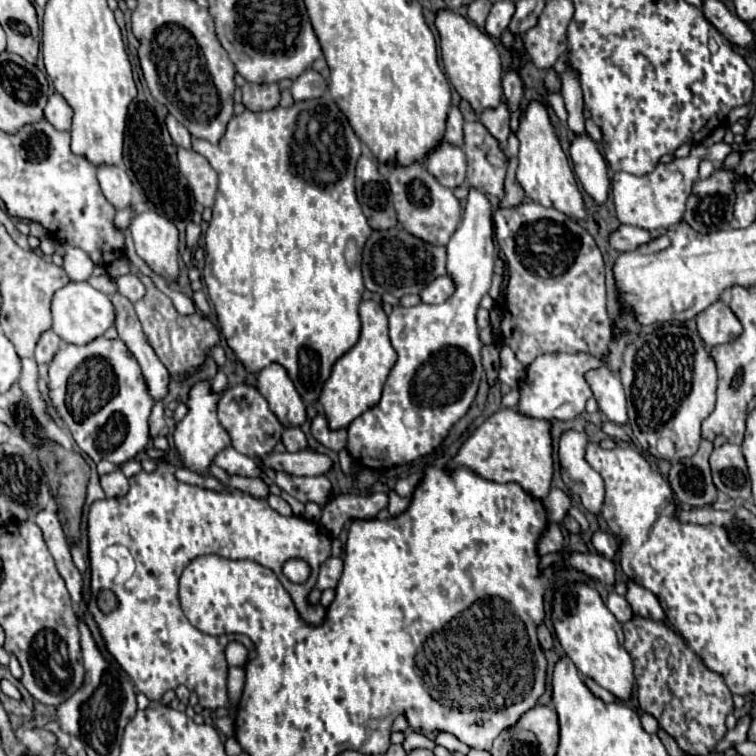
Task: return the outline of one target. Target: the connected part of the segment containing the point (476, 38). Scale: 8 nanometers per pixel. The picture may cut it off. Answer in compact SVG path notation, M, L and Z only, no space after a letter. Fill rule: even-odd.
M440 10L436 16L436 28L440 32L444 68L456 92L472 106L478 116L488 108L498 108L502 102L502 62L492 38L452 10Z

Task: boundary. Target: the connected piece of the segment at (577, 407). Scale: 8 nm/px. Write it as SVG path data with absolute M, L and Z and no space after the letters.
M562 352L544 354L536 358L528 366L526 378L518 388L520 402L516 410L536 420L574 420L584 412L584 404L592 396L592 390L584 380L584 372L592 370L592 366L602 366L602 360L592 358L588 354L562 354Z

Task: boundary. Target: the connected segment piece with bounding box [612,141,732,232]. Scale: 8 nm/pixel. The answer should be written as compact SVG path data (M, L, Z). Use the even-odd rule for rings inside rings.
M724 141L704 148L702 144L692 146L690 156L686 158L676 158L670 164L658 164L650 174L644 176L634 176L634 174L624 174L616 172L612 176L612 198L616 206L616 216L622 224L638 226L648 232L654 230L666 230L670 226L676 226L682 222L684 210L686 210L686 200L688 194L692 192L692 184L698 178L698 164L704 158L713 158L716 168L719 168L725 158L731 153L731 145ZM718 148L718 150L716 150Z

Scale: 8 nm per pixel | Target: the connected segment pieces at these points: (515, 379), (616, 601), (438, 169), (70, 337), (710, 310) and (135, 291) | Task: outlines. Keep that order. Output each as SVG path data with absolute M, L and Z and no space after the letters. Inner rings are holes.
M510 348L500 350L500 372L498 372L500 382L516 388L520 384L520 378L524 378L524 370L526 368L516 360L516 356Z
M612 592L612 594L608 596L606 606L608 606L608 610L616 616L616 620L618 620L620 624L630 622L630 620L632 620L632 616L634 616L634 612L632 612L632 608L630 608L628 600L626 600L624 596L618 596L616 592Z
M442 140L432 152L426 154L428 172L446 188L464 184L466 178L466 156L462 148Z
M68 282L52 298L52 330L70 344L88 344L102 336L114 322L114 308L106 294L88 282Z
M722 300L710 304L704 312L700 312L696 316L696 324L698 324L698 336L708 348L736 340L742 330L738 318Z
M134 274L118 276L118 278L116 278L116 284L118 284L118 292L124 294L130 302L138 302L138 300L144 296L144 292L146 292L144 284L142 284L140 278L134 276Z

